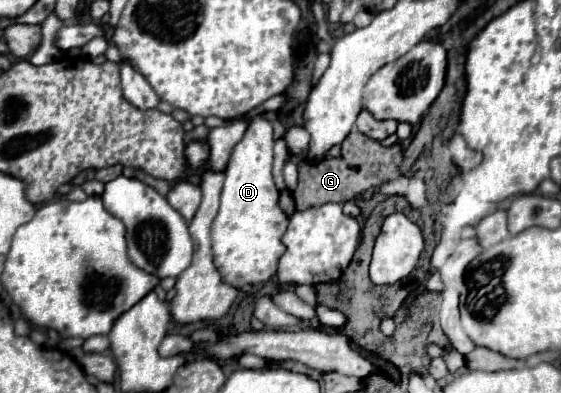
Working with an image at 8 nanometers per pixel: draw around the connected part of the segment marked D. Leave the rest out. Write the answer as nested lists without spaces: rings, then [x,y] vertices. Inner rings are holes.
[[[256,114],[248,122],[248,130],[242,140],[234,146],[226,166],[220,212],[212,224],[212,252],[224,282],[236,288],[268,282],[276,274],[278,260],[286,252],[282,236],[290,218],[278,204],[280,192],[272,180],[272,146],[272,124],[264,114]]]

